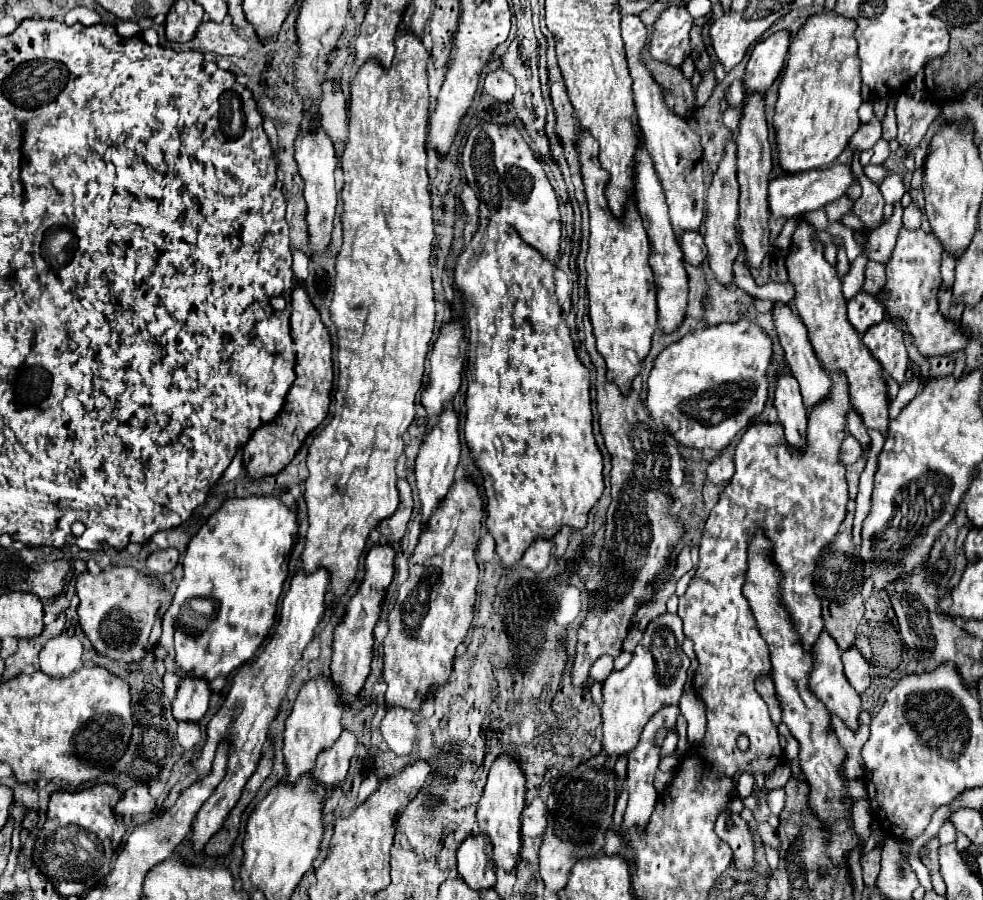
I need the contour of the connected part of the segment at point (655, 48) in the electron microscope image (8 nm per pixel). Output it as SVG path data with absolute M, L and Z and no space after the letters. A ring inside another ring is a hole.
M669 7L661 13L659 21L653 25L649 37L649 53L657 61L679 67L689 55L689 31L693 17L685 7Z

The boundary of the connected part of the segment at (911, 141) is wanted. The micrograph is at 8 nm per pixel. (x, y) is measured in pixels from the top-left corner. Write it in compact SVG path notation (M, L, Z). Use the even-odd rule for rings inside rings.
M899 95L895 113L897 113L897 123L899 123L897 141L901 149L909 153L921 143L921 139L927 133L927 127L939 115L939 105L931 101L919 103L911 95Z

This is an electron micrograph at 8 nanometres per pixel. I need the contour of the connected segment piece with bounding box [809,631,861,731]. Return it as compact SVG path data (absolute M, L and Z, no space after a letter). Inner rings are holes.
M823 631L817 639L817 643L813 645L813 655L811 657L813 657L813 671L809 673L811 693L817 699L821 699L821 703L825 703L825 707L831 713L839 715L851 731L857 731L857 715L859 715L859 709L861 709L861 697L857 695L857 691L853 691L853 687L845 679L845 671L841 671L841 649Z

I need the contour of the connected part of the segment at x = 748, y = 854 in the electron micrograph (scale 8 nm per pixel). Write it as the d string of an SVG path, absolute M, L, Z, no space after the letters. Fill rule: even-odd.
M721 813L715 823L715 833L733 849L735 865L747 873L753 873L757 867L755 841L747 821L739 813Z

